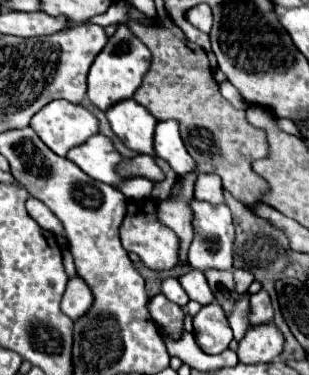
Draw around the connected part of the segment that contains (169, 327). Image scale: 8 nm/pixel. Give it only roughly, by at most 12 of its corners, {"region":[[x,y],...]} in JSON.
{"region":[[163,295],[149,301],[160,330],[181,339],[183,309]]}

